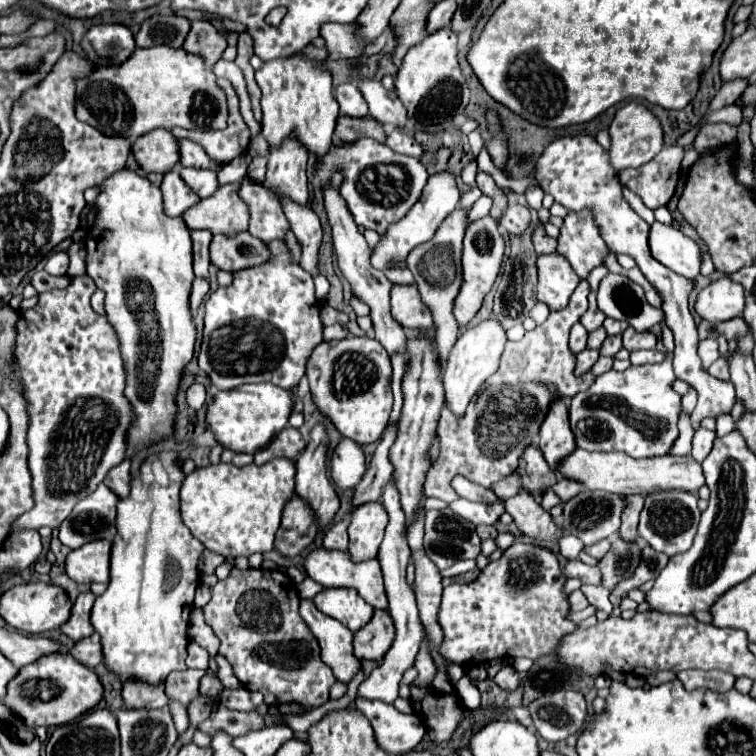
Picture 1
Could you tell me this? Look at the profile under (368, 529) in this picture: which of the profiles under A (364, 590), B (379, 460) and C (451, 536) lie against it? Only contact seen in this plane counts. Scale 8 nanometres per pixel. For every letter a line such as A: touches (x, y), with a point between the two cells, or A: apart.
A: touches (358, 562)
B: touches (364, 503)
C: apart

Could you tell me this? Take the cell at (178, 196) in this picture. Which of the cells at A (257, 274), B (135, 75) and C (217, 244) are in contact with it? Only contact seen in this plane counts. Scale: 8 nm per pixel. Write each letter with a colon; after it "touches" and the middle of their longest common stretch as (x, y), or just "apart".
A: apart
B: apart
C: apart

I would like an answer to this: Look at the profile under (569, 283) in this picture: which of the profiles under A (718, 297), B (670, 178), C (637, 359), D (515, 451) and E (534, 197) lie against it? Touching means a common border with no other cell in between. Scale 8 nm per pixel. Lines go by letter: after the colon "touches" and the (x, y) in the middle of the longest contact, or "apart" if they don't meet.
A: apart
B: apart
C: apart
D: touches (569, 298)
E: apart

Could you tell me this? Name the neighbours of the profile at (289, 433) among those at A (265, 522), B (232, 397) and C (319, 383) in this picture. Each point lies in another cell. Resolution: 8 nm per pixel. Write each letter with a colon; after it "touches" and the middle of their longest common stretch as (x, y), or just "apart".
A: touches (272, 459)
B: touches (270, 441)
C: apart

